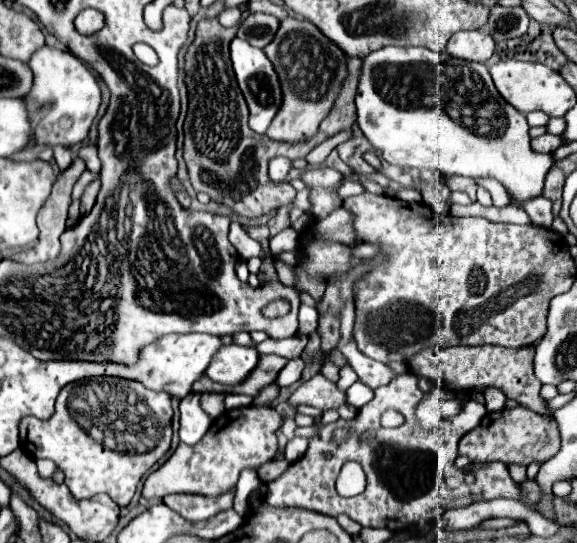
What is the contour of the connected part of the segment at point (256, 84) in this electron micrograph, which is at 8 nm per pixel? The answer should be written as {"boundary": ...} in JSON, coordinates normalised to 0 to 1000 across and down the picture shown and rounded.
{"boundary":[[[416,70],[402,74],[399,107],[402,107],[412,158],[430,188],[430,199],[433,199],[433,236],[444,247],[461,247],[464,228],[471,228],[471,221],[478,217],[478,206],[485,203],[485,192],[489,192],[489,162],[485,162],[485,147],[478,140],[478,129],[471,125],[471,114],[458,99],[458,92],[440,88],[426,74],[416,74]]]}

